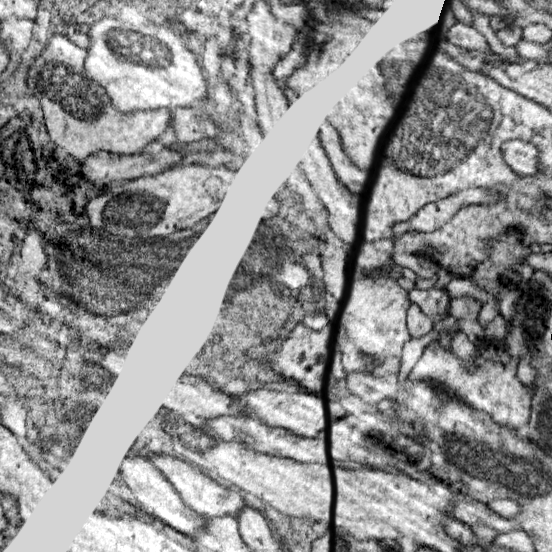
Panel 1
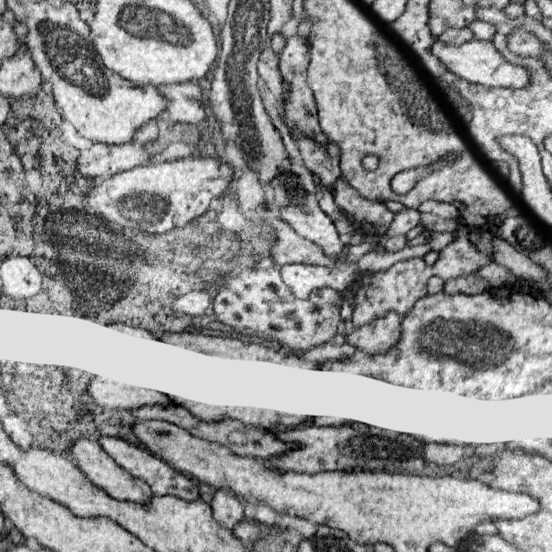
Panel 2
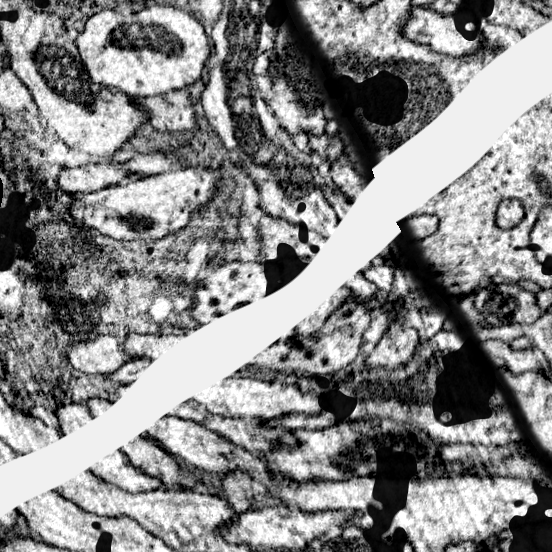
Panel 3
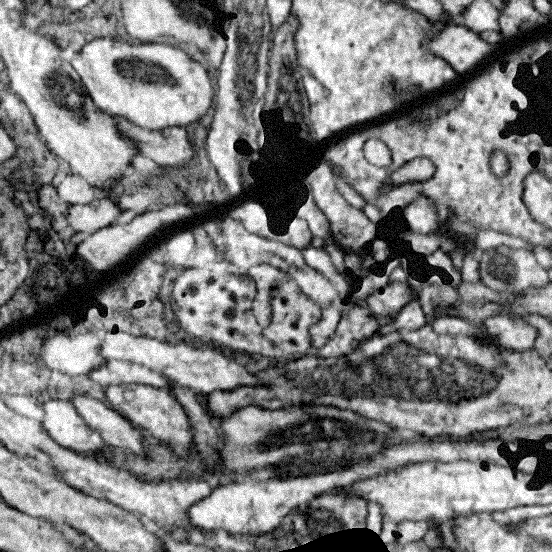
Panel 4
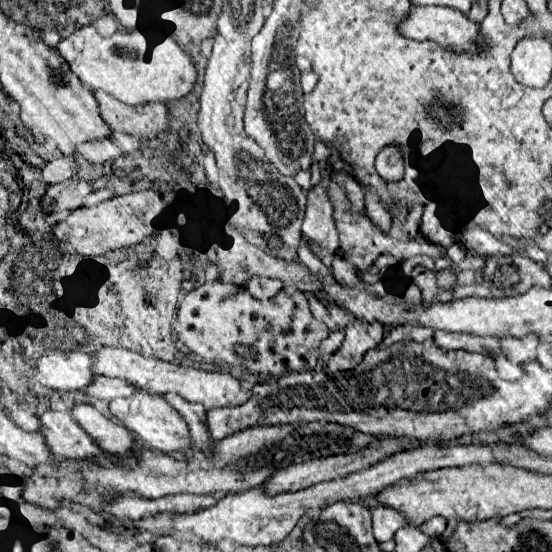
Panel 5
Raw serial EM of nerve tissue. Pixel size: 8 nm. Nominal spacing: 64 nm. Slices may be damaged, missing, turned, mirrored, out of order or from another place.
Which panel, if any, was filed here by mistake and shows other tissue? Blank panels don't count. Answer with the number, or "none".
none

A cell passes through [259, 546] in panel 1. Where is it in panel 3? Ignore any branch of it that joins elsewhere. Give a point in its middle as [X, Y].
[237, 488]

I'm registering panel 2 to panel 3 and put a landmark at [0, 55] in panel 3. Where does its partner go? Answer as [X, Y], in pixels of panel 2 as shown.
[5, 33]

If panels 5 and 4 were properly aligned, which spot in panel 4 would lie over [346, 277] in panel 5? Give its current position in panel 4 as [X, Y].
[336, 259]

